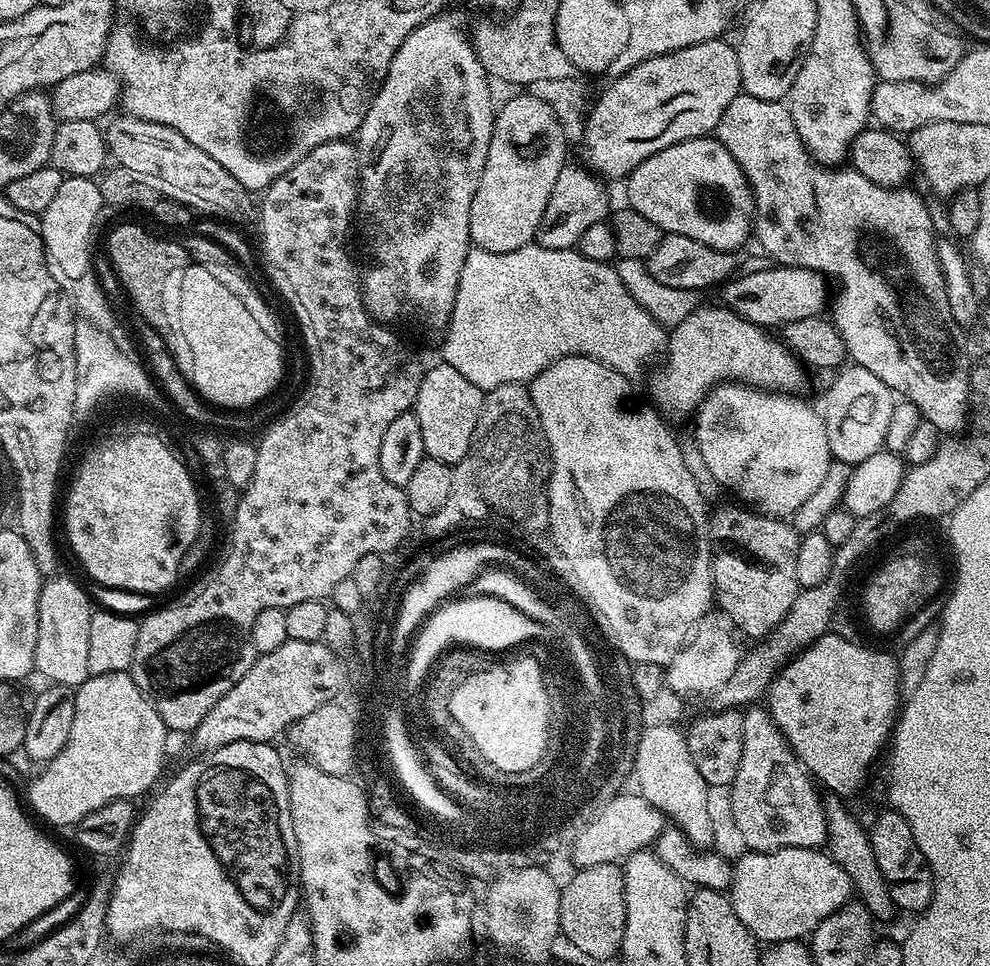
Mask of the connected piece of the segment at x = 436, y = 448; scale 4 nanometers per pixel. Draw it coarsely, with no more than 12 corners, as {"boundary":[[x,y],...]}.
{"boundary":[[437,362],[414,405],[425,456],[466,458],[485,389]]}

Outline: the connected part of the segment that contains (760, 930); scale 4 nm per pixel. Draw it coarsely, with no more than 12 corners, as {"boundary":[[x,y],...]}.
{"boundary":[[820,848],[748,850],[734,914],[765,945],[811,937],[853,899]]}

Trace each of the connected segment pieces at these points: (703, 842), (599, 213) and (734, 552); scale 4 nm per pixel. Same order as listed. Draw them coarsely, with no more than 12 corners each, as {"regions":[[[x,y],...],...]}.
{"regions":[[[672,724],[643,729],[634,784],[697,850],[710,786]],[[565,163],[535,243],[576,248],[609,219],[605,181]],[[724,504],[708,521],[714,600],[763,638],[801,589],[801,533]]]}

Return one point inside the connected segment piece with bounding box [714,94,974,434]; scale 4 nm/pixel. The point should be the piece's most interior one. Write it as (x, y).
(878, 243)

